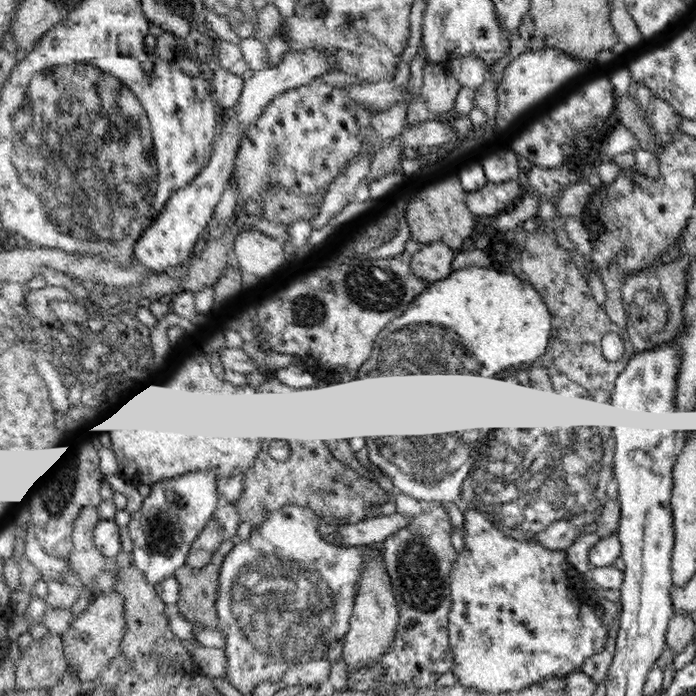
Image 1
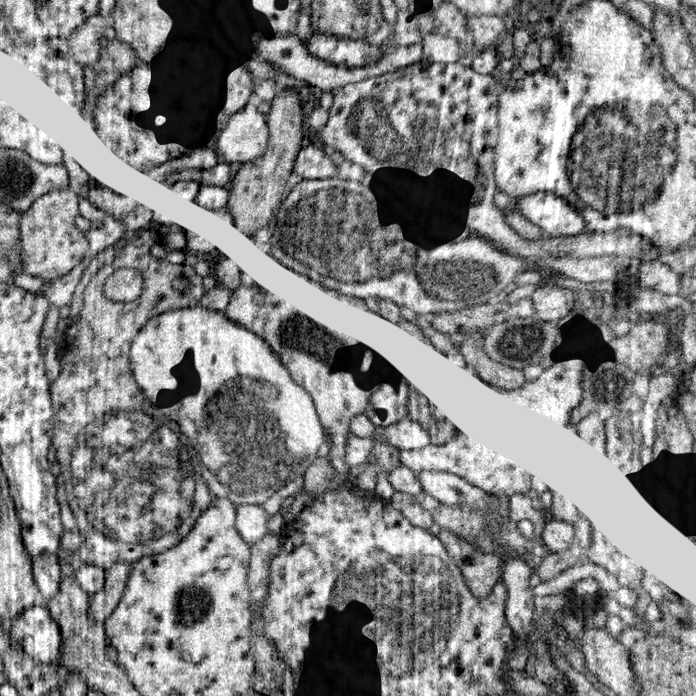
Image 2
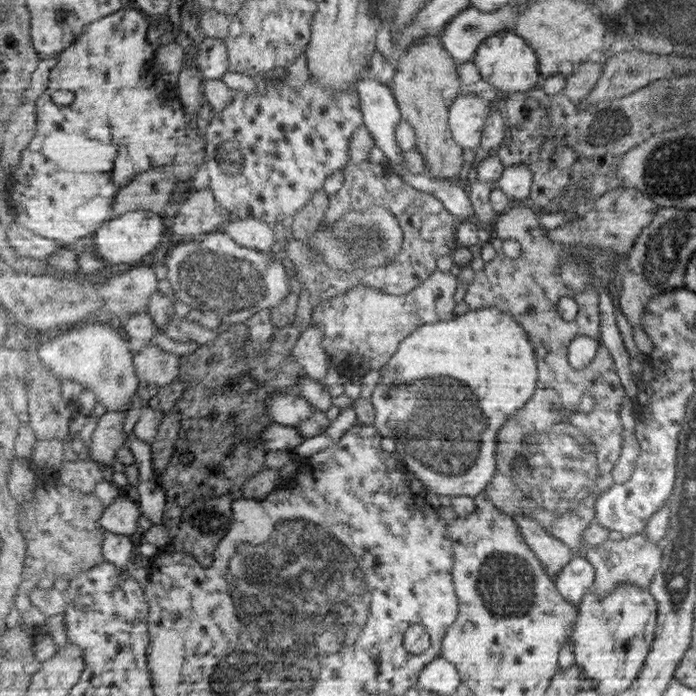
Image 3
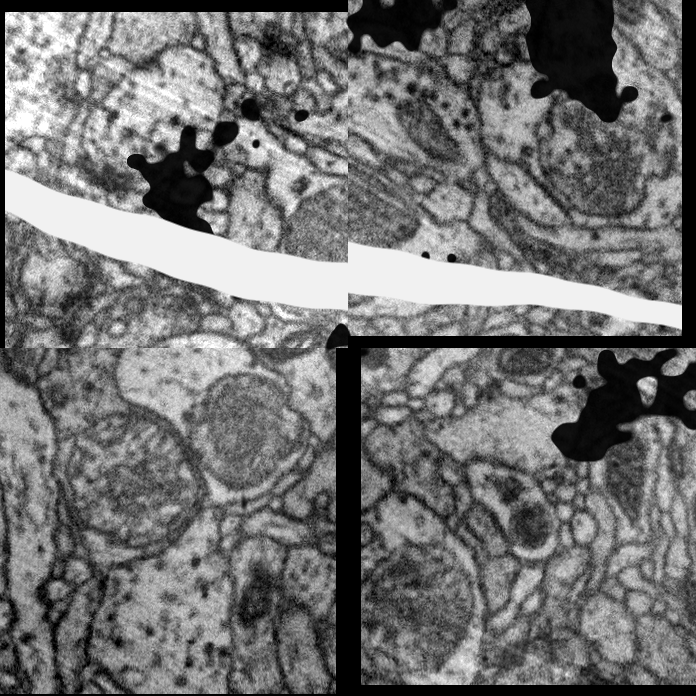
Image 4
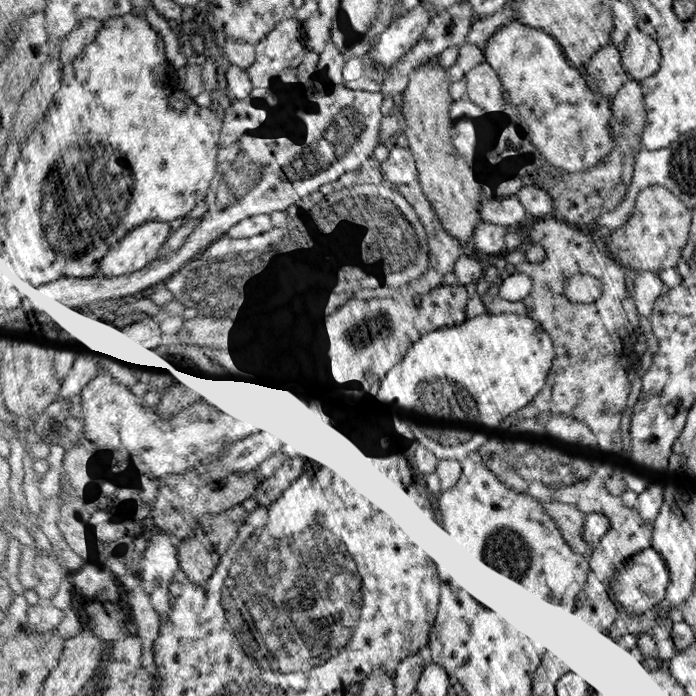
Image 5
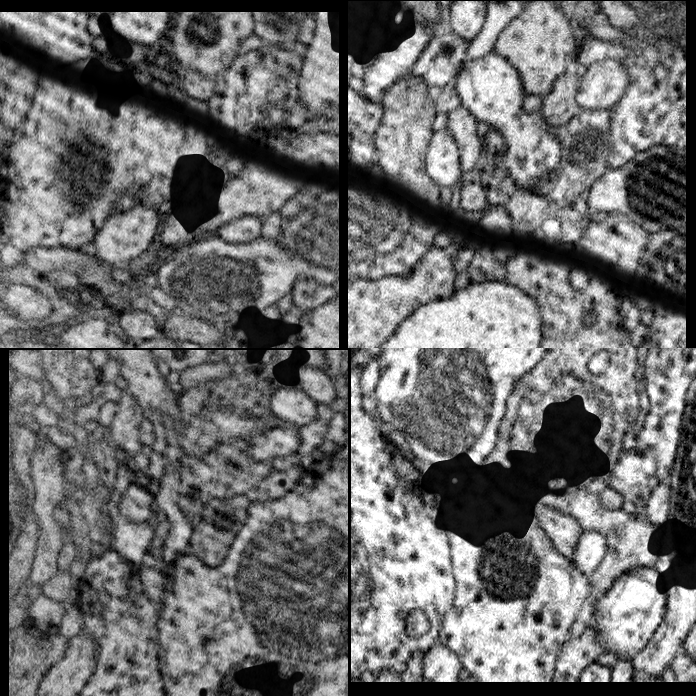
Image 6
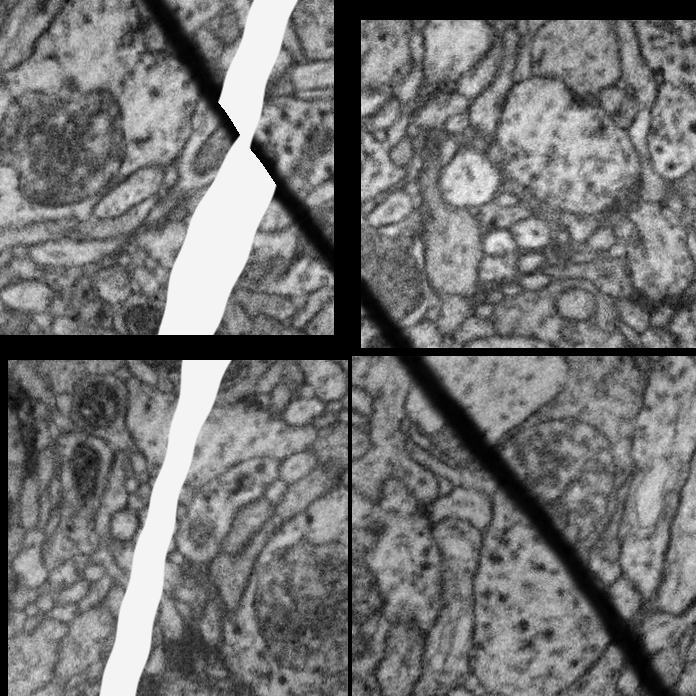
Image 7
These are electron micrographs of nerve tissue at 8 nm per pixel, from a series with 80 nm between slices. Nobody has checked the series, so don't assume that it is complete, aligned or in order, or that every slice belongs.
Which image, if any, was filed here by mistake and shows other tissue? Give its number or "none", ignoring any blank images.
none

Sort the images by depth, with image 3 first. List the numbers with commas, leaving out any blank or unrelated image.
3, 6, 5, 2, 7, 4, 1

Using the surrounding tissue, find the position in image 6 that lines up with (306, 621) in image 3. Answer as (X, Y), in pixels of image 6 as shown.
(316, 621)

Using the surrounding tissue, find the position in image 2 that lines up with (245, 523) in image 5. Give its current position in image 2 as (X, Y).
(440, 541)

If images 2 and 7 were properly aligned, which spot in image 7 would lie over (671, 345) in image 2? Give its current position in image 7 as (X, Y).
(29, 370)

